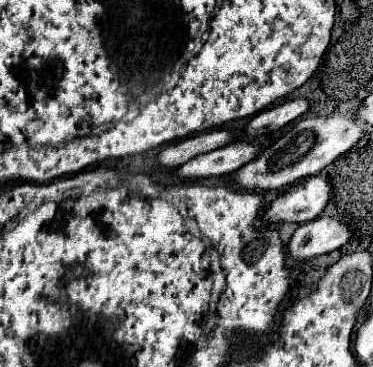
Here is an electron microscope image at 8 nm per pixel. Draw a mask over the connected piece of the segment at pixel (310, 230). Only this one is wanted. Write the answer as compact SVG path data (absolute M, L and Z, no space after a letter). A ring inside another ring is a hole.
M319 216L307 224L301 224L293 232L289 240L289 254L295 260L311 260L315 256L339 250L349 238L351 232L347 224L335 218Z

